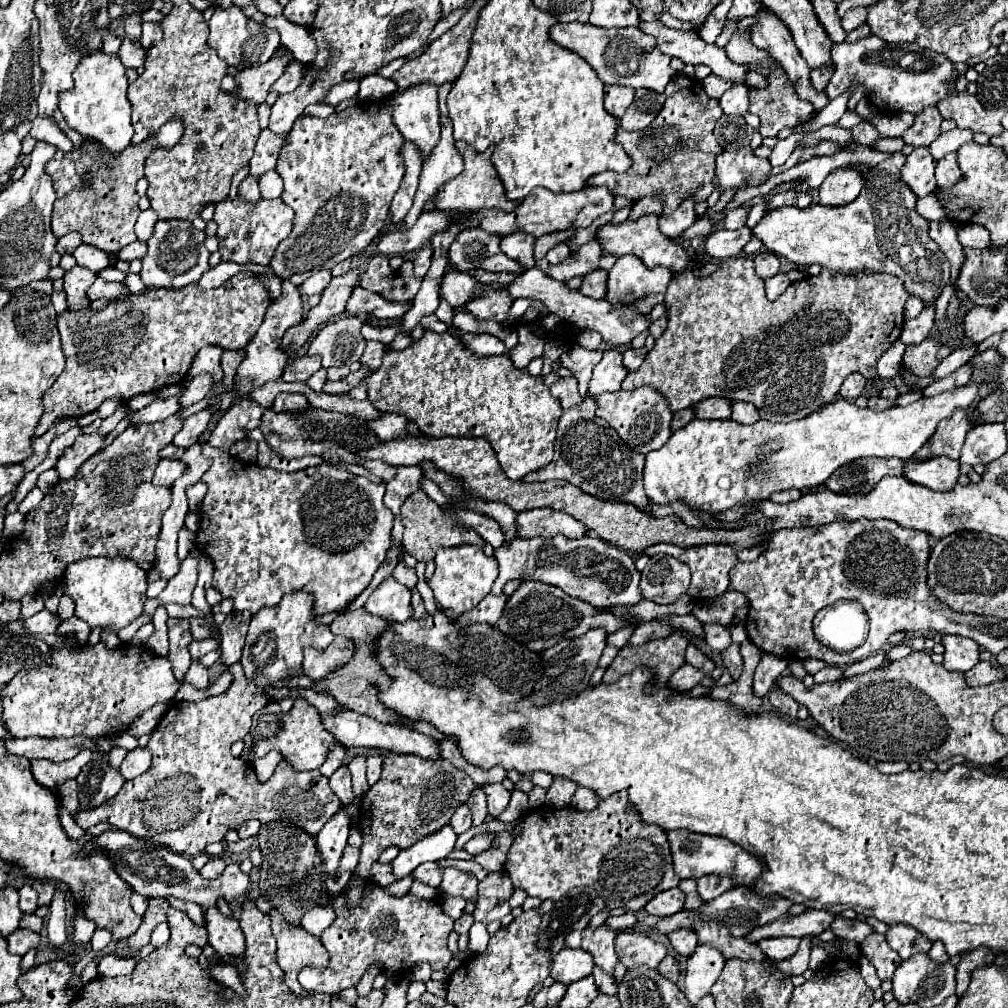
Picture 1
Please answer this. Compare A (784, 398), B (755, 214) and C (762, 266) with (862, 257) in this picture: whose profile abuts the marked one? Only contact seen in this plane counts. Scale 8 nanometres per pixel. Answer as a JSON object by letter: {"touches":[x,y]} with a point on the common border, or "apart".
{"A":{"touches":[872,271]},"B":{"touches":[758,220]},"C":{"touches":[772,252]}}

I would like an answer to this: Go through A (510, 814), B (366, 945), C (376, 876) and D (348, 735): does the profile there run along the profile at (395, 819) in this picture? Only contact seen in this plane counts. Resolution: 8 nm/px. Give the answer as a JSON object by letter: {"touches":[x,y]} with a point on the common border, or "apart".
{"A":"apart","B":{"touches":[360,876]},"C":{"touches":[370,868]},"D":{"touches":[415,754]}}

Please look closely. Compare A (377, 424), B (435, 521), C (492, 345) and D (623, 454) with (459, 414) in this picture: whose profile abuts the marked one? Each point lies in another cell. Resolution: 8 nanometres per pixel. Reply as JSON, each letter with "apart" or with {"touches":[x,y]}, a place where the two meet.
{"A":{"touches":[398,413]},"B":"apart","C":{"touches":[474,352]},"D":{"touches":[554,448]}}

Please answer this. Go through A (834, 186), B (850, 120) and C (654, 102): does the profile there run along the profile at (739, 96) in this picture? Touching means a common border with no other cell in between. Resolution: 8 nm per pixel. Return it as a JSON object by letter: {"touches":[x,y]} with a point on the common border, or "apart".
{"A":"apart","B":"apart","C":"apart"}

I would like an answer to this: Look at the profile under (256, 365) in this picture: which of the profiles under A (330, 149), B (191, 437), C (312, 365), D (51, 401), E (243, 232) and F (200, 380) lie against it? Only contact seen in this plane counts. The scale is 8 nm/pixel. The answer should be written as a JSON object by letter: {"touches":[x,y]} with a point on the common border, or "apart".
{"A":{"touches":[291,282]},"B":"apart","C":{"touches":[284,367]},"D":{"touches":[261,324]},"E":"apart","F":"apart"}

